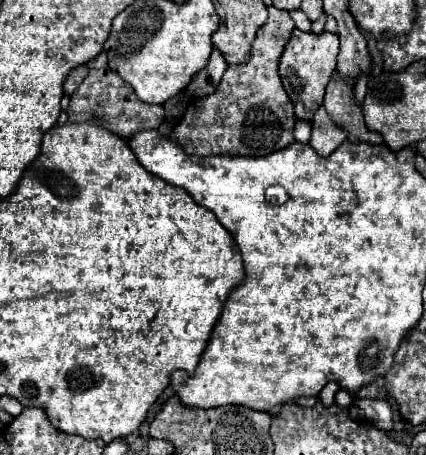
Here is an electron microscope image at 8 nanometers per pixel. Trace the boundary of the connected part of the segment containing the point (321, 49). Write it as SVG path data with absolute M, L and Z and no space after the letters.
M294 29L292 39L288 41L288 47L284 49L284 55L280 59L280 77L288 97L294 103L296 119L312 121L316 109L324 101L326 85L332 79L332 73L336 71L336 55L338 55L338 39L334 33L324 31L322 35L314 35Z

